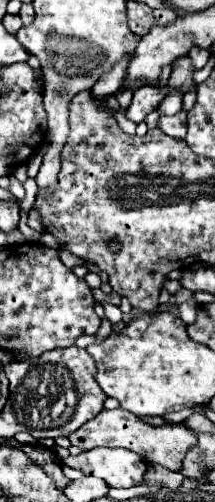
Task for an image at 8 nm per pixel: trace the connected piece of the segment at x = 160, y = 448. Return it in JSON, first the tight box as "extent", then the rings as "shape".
{"extent":[69,409,195,471],"shape":[[[111,409],[111,411],[101,411],[99,415],[95,415],[95,419],[83,423],[77,431],[73,431],[69,435],[71,445],[85,449],[95,449],[95,447],[125,447],[135,451],[137,455],[141,455],[143,461],[147,463],[159,463],[171,471],[179,471],[183,455],[187,451],[187,447],[191,447],[191,443],[195,443],[195,433],[183,425],[163,425],[163,427],[151,427],[143,421],[139,421],[139,417],[135,417],[129,411],[119,409]]]}

